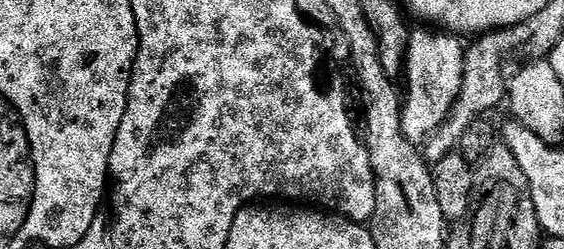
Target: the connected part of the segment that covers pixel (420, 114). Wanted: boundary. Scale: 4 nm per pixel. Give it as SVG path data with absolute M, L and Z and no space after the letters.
M434 28L411 29L407 45L404 83L404 105L401 107L402 130L413 142L423 141L434 134L457 101L462 86L462 70L465 64L465 45L461 37Z

